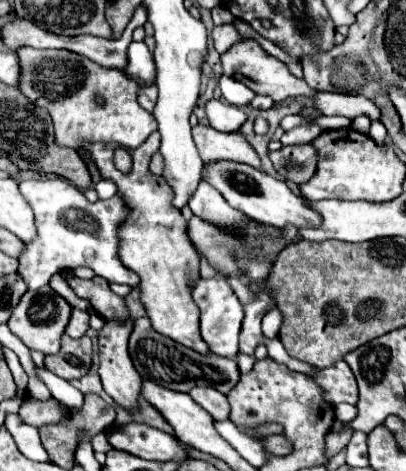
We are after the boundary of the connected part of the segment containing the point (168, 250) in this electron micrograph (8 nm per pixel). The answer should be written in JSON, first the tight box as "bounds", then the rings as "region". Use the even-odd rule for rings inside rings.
{"bounds":[85,132,211,356],"region":[[[153,132],[139,148],[131,150],[133,156],[133,166],[129,174],[123,174],[115,166],[115,148],[113,144],[91,144],[85,146],[85,150],[91,152],[93,160],[99,166],[99,172],[103,178],[111,178],[123,200],[131,206],[131,216],[121,224],[119,236],[121,236],[121,248],[119,248],[119,258],[131,268],[133,272],[139,274],[141,284],[141,302],[147,310],[147,316],[153,324],[153,328],[169,336],[171,340],[177,340],[179,344],[209,356],[211,350],[207,348],[205,340],[199,334],[199,310],[197,304],[193,302],[191,288],[193,282],[199,280],[199,256],[185,236],[185,224],[187,220],[183,218],[181,210],[173,206],[173,188],[163,180],[161,176],[155,176],[149,172],[149,162],[151,156],[159,150],[159,132]]]}

